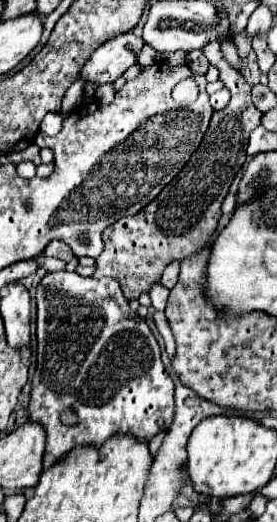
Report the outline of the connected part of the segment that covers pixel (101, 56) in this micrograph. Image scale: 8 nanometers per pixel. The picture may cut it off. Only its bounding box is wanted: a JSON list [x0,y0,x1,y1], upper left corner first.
[82,32,144,84]

